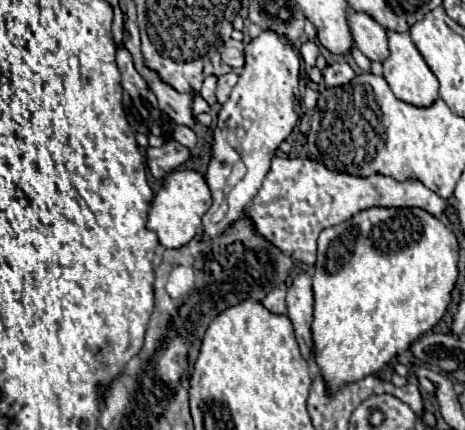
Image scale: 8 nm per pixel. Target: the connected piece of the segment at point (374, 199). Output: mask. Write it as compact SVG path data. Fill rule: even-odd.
M274 157L268 177L264 179L262 189L254 197L246 215L252 217L256 231L276 243L284 255L306 265L314 265L316 241L322 229L340 225L354 213L368 207L420 207L434 217L440 217L448 207L448 199L438 197L438 193L422 185L418 179L394 181L394 177L386 175L354 177L350 173L326 169L326 165L318 159Z

